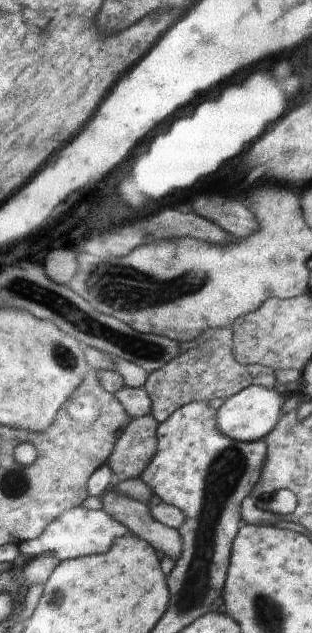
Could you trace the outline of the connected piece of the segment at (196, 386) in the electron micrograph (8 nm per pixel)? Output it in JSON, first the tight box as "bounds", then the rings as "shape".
{"bounds":[143,328,275,422],"shape":[[[209,328],[203,336],[181,343],[181,354],[148,374],[147,382],[143,388],[151,399],[151,414],[157,422],[163,422],[174,414],[179,408],[193,400],[211,402],[217,398],[230,398],[236,392],[242,391],[251,385],[273,388],[275,374],[271,367],[261,364],[242,364],[234,356],[234,336],[231,328]]]}

